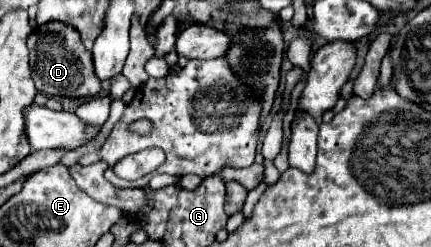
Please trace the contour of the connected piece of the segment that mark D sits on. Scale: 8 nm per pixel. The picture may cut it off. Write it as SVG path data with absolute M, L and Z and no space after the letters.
M49 23L47 27L31 33L27 47L35 85L47 97L81 99L95 97L101 91L101 83L95 79L95 71L91 67L91 53L83 47L79 31L71 31L71 27L63 23Z

